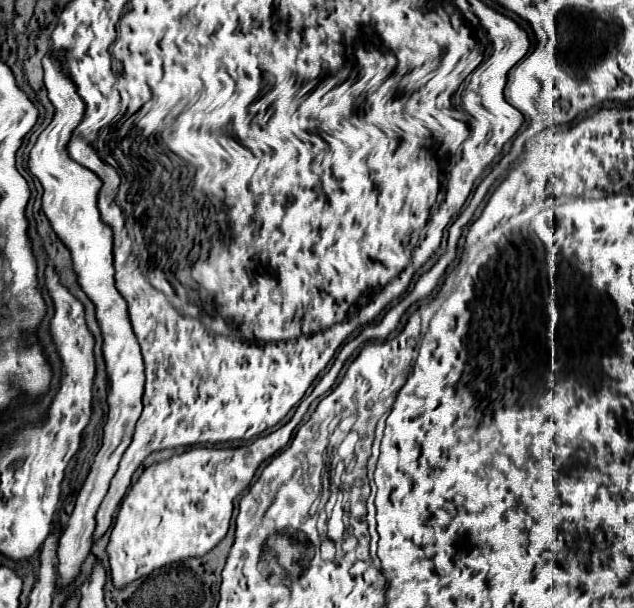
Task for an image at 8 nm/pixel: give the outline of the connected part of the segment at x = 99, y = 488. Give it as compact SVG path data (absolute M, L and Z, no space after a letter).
M49 54L43 58L45 68L45 88L49 92L49 100L55 106L55 114L51 124L39 134L35 146L29 152L29 172L41 182L43 186L43 212L49 218L55 234L61 238L61 242L69 248L73 270L79 278L81 290L87 294L87 298L95 306L95 318L101 328L103 336L103 358L107 366L107 404L109 404L109 418L105 424L105 438L103 446L95 456L95 464L79 490L75 510L69 518L67 528L63 530L57 546L57 578L55 578L55 590L69 588L77 576L81 574L81 564L89 556L91 550L91 534L95 530L95 512L101 504L101 500L107 494L109 482L115 476L119 468L119 460L125 452L125 448L131 442L135 422L141 414L141 398L143 398L143 358L137 344L135 334L131 332L131 324L127 318L127 304L119 296L113 280L113 240L111 240L111 228L103 226L97 210L97 192L101 188L101 180L83 166L75 164L67 152L65 146L69 142L71 130L81 122L83 118L83 100L77 94L73 82L63 76L57 62L49 58Z

